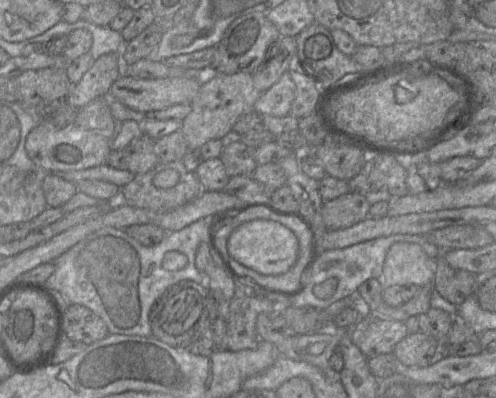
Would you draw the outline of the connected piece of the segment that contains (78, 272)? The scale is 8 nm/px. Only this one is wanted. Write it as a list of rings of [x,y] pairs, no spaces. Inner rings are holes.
[[[211,217],[193,222],[181,230],[167,232],[164,239],[154,246],[142,245],[124,229],[104,227],[90,233],[58,257],[54,261],[54,273],[46,282],[41,282],[53,292],[60,292],[72,304],[80,304],[92,310],[105,322],[110,334],[152,336],[149,321],[152,304],[169,286],[180,281],[200,284],[218,303],[218,312],[223,311],[223,318],[226,319],[228,303],[218,298],[207,286],[205,275],[195,264],[199,245],[208,243],[215,264],[223,267],[220,252],[214,242],[215,229],[221,219]],[[169,251],[183,253],[187,257],[186,266],[175,271],[165,270],[162,260]]]

